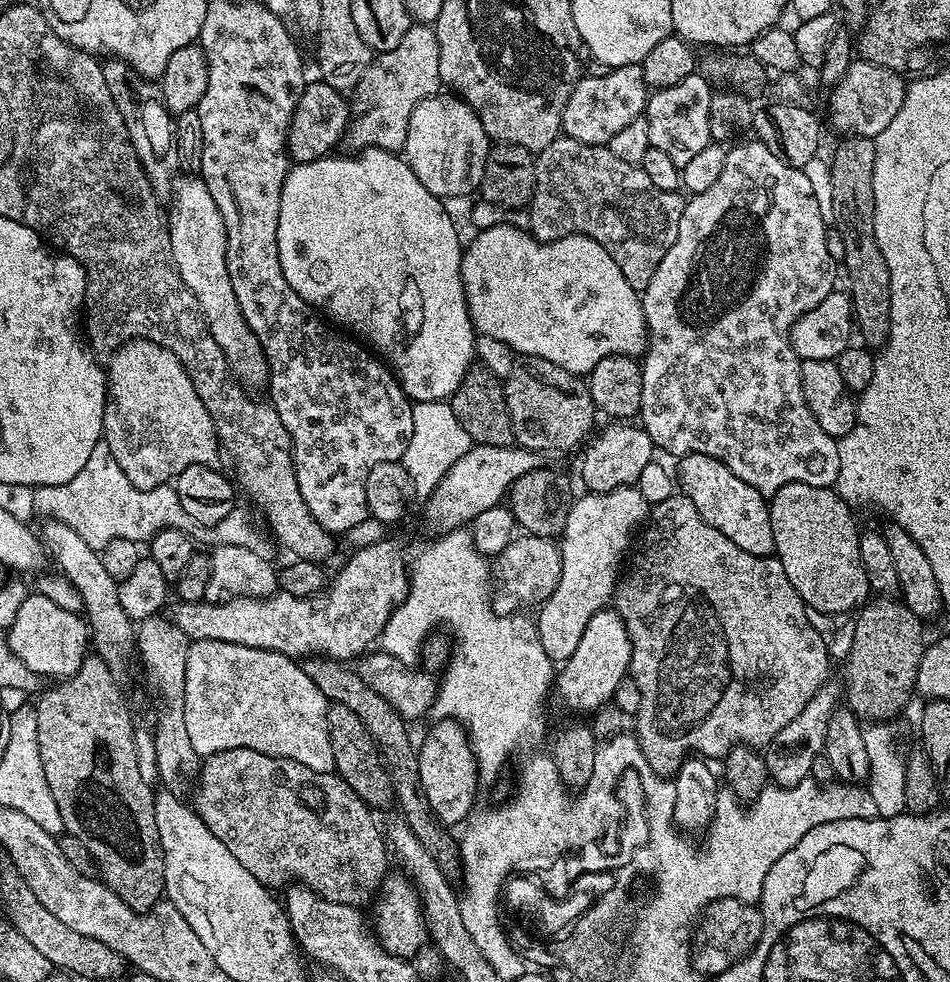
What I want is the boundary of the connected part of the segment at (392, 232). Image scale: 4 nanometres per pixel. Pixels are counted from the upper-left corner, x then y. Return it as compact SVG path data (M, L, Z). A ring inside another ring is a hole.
M365 148L359 154L348 154L352 156L336 155L329 154L321 157L320 160L293 163L289 167L282 186L282 202L278 210L278 258L282 266L282 274L286 274L286 282L290 282L293 290L305 302L323 313L329 321L337 320L337 322L332 322L339 325L341 329L349 328L349 330L344 329L349 333L357 332L357 334L352 334L371 345L377 353L380 351L379 355L389 365L393 364L391 367L394 369L394 375L400 381L400 387L404 389L409 400L413 402L447 401L458 390L469 368L473 367L478 335L476 329L472 327L468 303L464 297L464 283L460 273L462 240L460 244L456 224L452 221L451 214L444 209L445 201L441 197L430 194L430 190L426 190L426 186L418 182L407 160L401 158L397 153L387 152L381 148Z

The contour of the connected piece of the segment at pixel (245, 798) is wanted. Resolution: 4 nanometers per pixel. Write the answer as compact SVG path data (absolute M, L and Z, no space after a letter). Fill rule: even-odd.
M235 748L207 757L201 763L198 773L199 780L200 789L196 792L194 807L202 818L202 822L206 822L206 826L210 826L210 834L214 834L214 838L218 838L218 842L222 842L222 846L226 846L226 850L230 850L230 854L234 854L234 858L238 858L238 862L242 862L242 866L246 866L246 870L250 870L250 874L254 874L254 878L258 878L258 882L265 888L277 890L276 888L281 887L280 889L283 889L295 882L297 885L304 885L310 891L316 892L323 899L328 899L334 903L348 904L352 908L359 909L363 906L362 904L371 905L373 903L380 883L390 872L390 868L388 868L388 858L390 860L390 856L386 851L385 833L382 831L380 824L379 826L376 825L376 820L372 817L375 816L373 809L369 808L362 798L358 798L356 791L341 776L336 775L335 772L310 770L310 766L302 766L300 762L294 762L288 758L278 758L270 754L262 754L258 750Z

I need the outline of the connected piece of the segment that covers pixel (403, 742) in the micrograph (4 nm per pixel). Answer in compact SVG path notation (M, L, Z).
M313 655L305 659L302 664L303 670L322 690L322 694L334 704L347 706L348 709L354 710L358 718L362 718L362 726L370 734L370 738L380 749L383 767L386 769L386 776L392 779L392 788L396 791L396 800L400 803L403 819L407 821L410 830L417 835L419 842L436 857L437 866L445 874L452 874L457 871L460 854L458 851L457 841L451 840L447 836L445 829L441 827L435 819L430 818L430 809L423 792L420 791L420 775L418 774L418 758L416 757L417 749L414 747L414 740L408 737L409 725L406 720L392 708L386 698L376 693L367 684L359 671L355 667L338 660L329 660L322 656Z

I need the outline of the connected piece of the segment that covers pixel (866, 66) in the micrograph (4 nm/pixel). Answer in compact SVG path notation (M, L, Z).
M866 58L853 59L846 74L835 86L836 109L832 112L832 124L840 134L871 136L875 138L894 122L894 114L902 110L908 93L906 80L897 69L874 66Z

